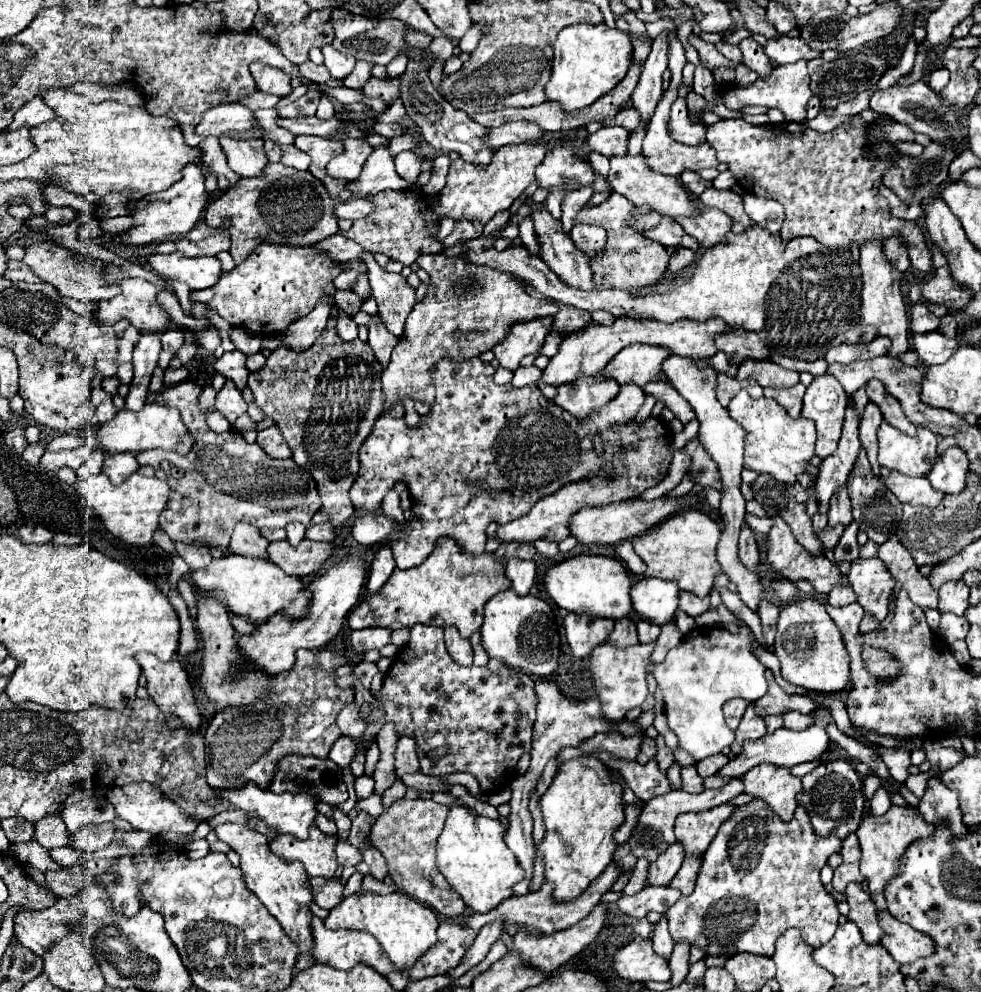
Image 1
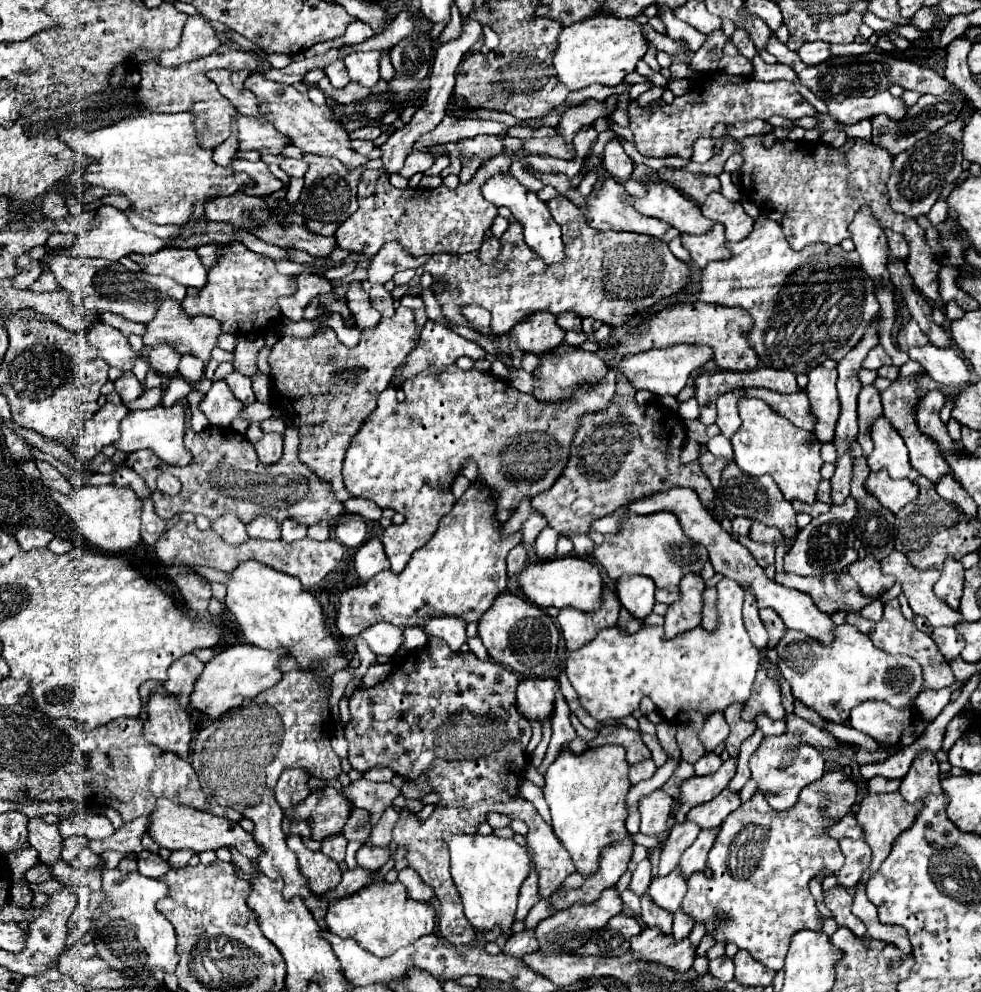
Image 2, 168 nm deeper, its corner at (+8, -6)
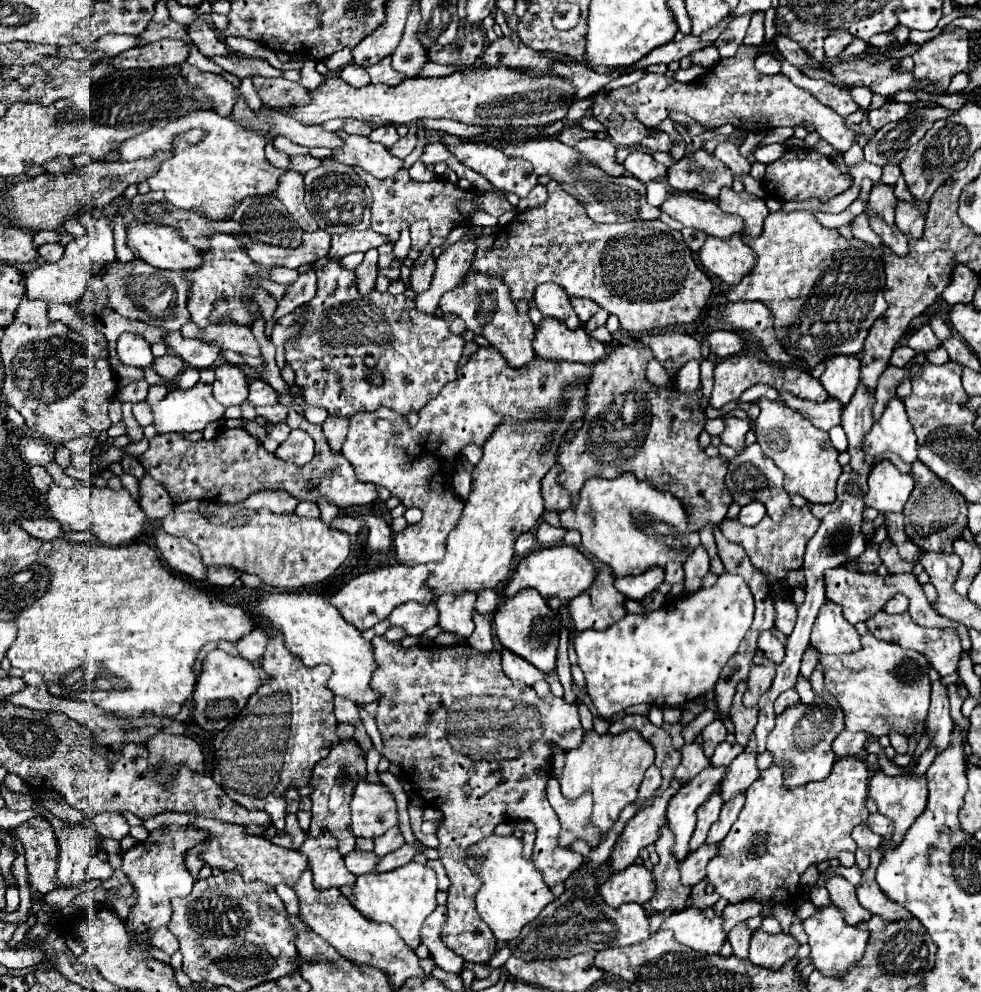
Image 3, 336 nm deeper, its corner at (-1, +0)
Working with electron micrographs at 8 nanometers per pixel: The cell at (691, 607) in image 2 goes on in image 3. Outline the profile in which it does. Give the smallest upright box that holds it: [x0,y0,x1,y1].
[683,548,709,592]

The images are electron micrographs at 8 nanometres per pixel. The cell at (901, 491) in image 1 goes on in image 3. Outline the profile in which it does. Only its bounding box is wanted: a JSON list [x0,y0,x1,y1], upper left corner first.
[865,460,913,512]

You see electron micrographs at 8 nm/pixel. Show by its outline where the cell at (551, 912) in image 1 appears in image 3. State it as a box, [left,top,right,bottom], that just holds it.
[611,778,683,872]

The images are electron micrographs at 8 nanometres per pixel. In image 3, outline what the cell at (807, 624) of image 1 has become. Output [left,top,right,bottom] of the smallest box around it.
[821,634,931,740]

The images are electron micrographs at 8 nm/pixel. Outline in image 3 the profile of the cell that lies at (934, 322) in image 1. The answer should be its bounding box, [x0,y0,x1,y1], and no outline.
[907,324,939,352]

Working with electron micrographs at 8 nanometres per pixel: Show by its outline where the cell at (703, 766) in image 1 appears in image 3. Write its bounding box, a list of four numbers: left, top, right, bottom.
[711,742,743,766]

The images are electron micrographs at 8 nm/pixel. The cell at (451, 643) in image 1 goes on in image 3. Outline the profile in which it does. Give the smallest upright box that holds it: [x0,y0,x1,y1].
[437,592,475,638]

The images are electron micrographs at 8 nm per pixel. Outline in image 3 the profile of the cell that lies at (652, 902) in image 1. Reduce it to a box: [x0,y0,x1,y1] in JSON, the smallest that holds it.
[679,844,719,886]

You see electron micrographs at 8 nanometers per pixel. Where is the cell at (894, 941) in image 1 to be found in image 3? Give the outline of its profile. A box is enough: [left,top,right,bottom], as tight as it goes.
[857,850,913,920]

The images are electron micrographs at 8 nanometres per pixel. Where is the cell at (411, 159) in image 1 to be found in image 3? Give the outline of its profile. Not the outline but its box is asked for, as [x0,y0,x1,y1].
[421,142,451,164]

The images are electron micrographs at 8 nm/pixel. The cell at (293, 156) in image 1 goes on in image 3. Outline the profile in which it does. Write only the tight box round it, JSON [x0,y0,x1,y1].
[289,154,321,174]

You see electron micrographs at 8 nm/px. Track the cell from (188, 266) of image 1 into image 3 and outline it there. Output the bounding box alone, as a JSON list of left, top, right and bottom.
[127,224,203,270]

